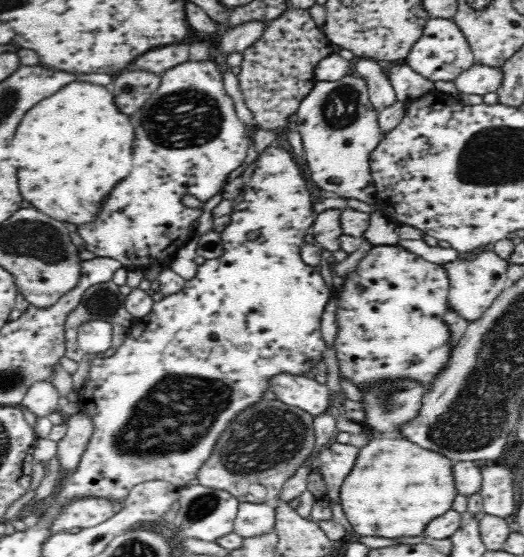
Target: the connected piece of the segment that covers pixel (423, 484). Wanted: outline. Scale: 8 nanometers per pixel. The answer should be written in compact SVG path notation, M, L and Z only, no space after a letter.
M371 439L341 486L344 515L362 536L417 537L431 519L450 511L458 497L454 462L407 439Z

